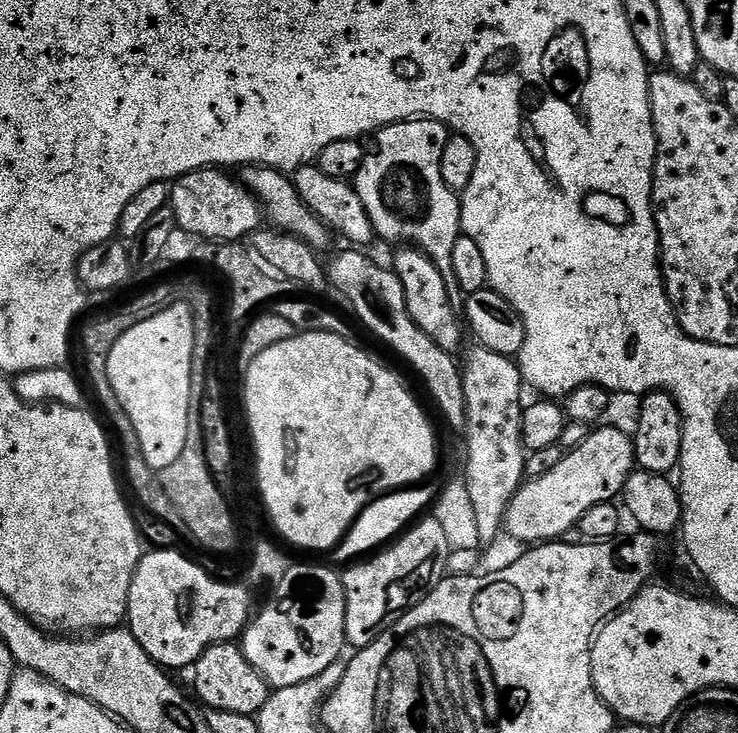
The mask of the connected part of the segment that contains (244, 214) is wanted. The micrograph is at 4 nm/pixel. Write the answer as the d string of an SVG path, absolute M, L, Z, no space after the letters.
M219 167L199 168L180 177L170 188L170 207L176 215L176 227L199 237L201 241L240 242L262 224L262 205L251 192L236 184Z

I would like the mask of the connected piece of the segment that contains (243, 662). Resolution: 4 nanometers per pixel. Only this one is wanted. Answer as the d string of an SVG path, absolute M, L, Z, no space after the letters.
M239 643L211 644L196 659L194 671L192 684L196 687L195 699L201 705L204 703L205 709L230 710L230 714L255 717L268 701L270 685L260 677L258 670L254 670L254 666L250 666Z

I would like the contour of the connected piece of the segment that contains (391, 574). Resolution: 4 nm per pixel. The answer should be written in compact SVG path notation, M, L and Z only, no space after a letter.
M436 519L423 520L413 523L395 543L385 547L379 554L349 567L343 573L346 598L344 639L351 647L353 644L353 649L359 650L373 644L410 609L421 604L440 585L448 572L450 549L445 531Z

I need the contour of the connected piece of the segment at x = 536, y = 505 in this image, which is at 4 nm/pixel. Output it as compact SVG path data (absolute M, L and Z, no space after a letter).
M600 426L589 431L587 438L578 447L565 451L562 462L558 462L558 466L554 466L554 470L542 474L542 478L534 478L520 485L520 489L517 490L516 496L510 502L508 512L503 519L507 534L509 532L514 539L521 540L524 546L559 541L561 538L567 537L564 535L571 528L573 531L579 525L582 514L586 514L586 510L590 510L590 506L615 501L623 493L625 482L637 467L636 445L633 437L629 433L627 436L622 429L604 427Z

